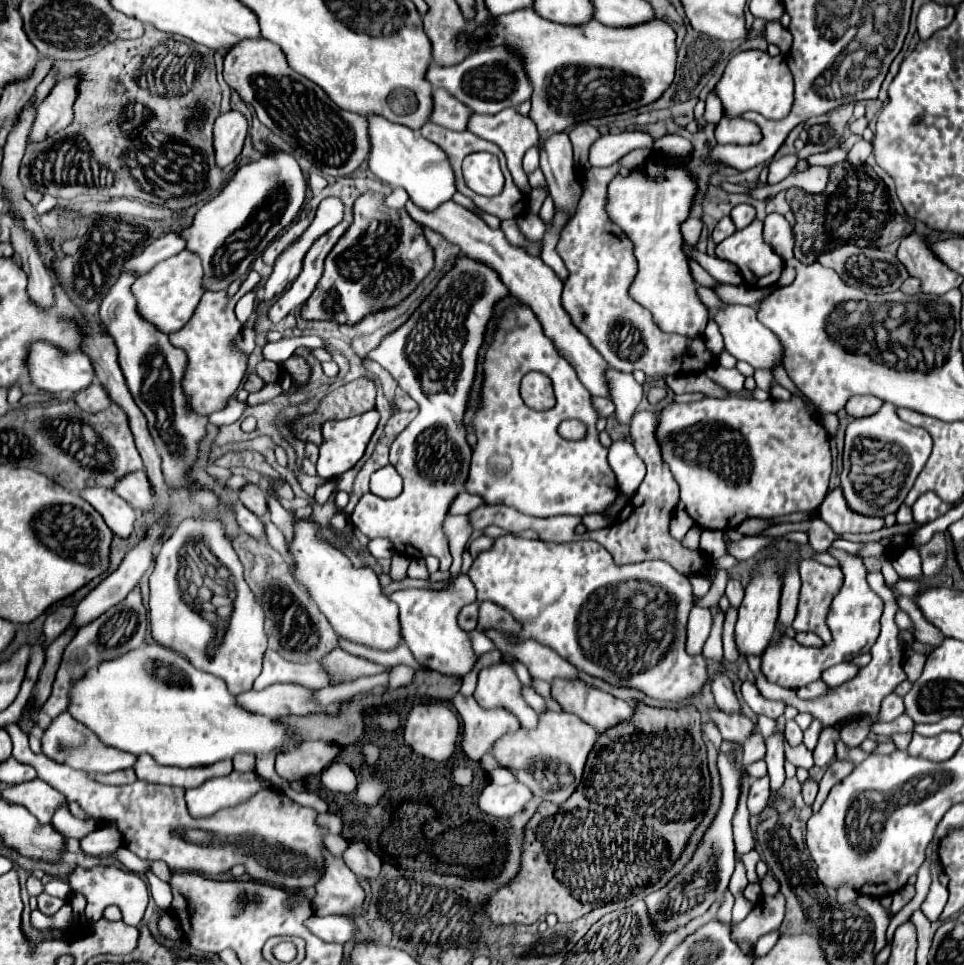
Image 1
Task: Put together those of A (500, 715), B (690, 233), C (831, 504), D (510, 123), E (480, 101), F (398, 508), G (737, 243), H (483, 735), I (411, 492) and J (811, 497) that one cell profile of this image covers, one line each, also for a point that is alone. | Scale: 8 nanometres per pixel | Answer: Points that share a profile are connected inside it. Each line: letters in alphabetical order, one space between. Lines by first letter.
A H
B
C
D
E
F I
G
J

